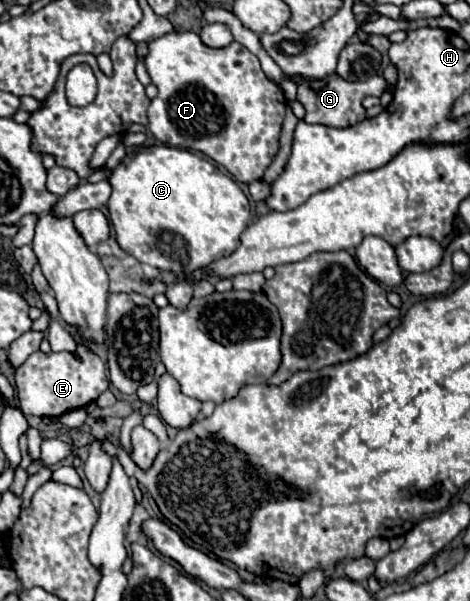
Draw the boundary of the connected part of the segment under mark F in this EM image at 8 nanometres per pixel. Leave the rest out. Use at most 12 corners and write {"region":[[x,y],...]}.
{"region":[[149,43],[149,131],[263,177],[287,99],[241,43]]}

